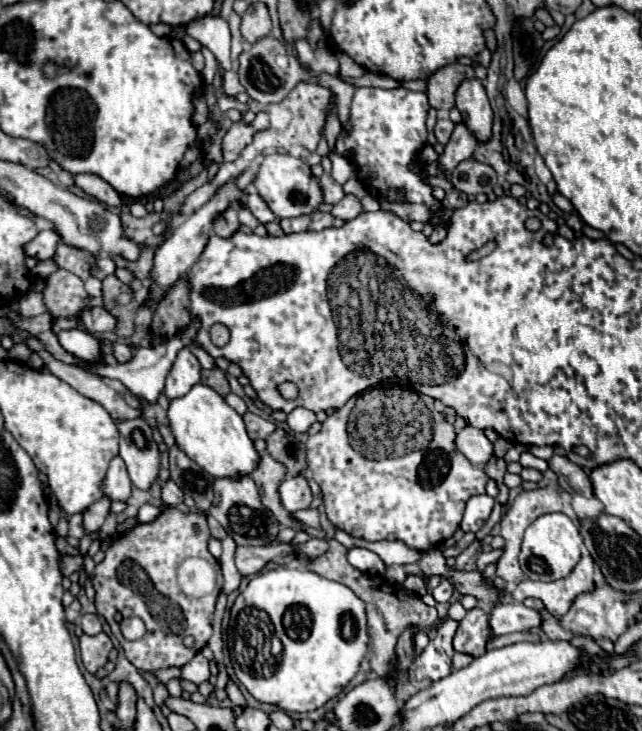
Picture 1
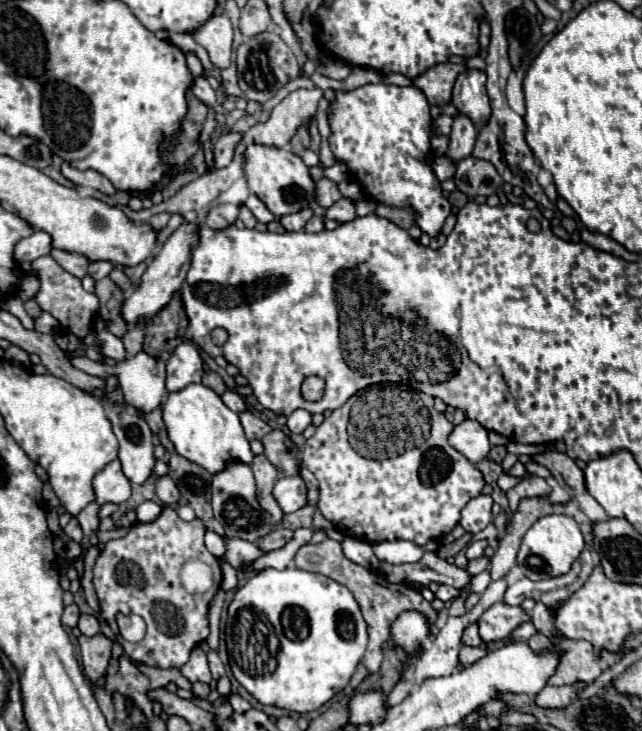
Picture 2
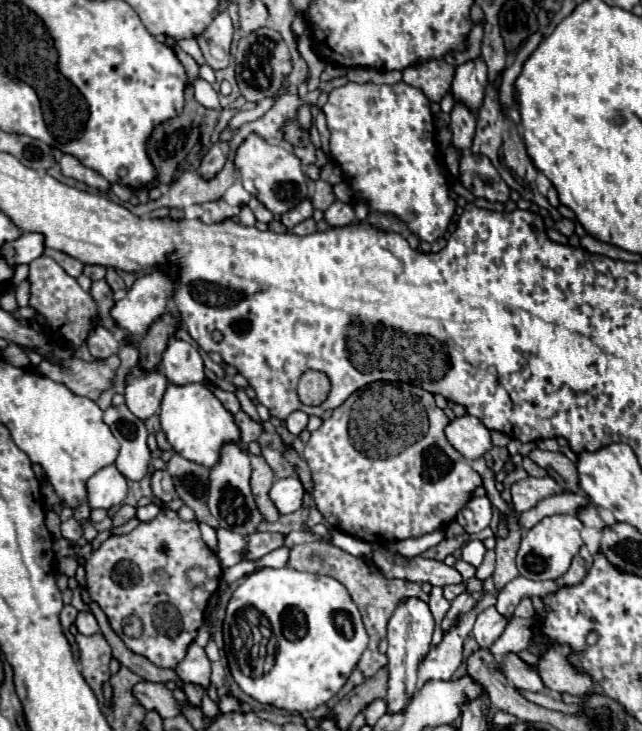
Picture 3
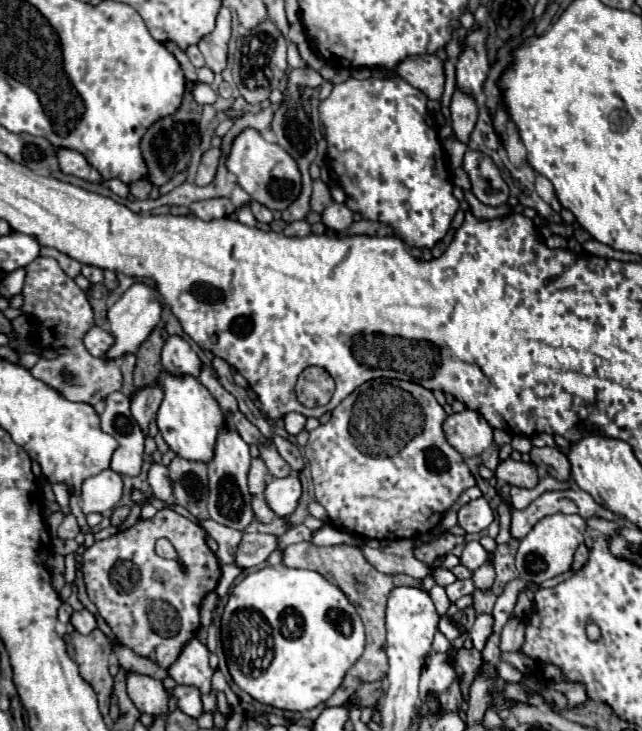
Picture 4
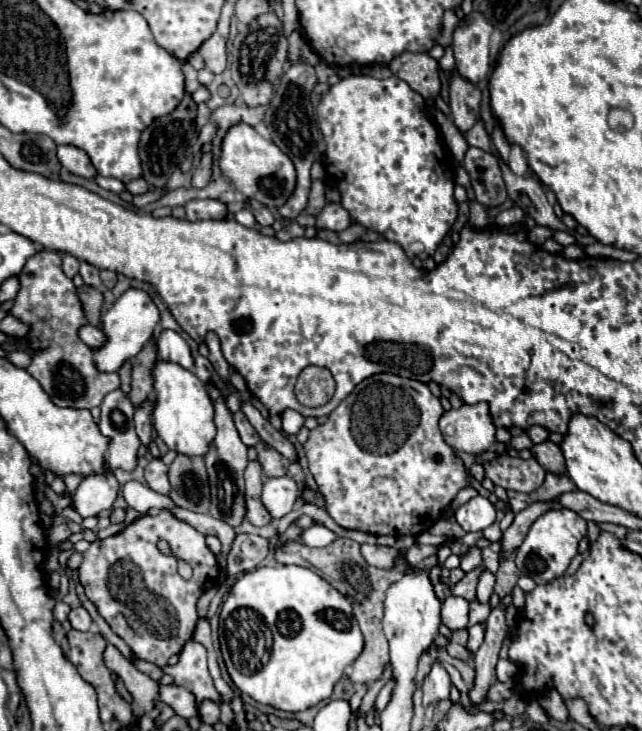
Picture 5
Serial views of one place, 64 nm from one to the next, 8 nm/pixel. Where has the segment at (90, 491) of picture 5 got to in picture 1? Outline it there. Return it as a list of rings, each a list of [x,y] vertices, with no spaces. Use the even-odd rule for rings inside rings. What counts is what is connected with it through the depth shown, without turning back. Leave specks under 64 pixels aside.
[[[116,456],[110,466],[108,466],[108,472],[102,480],[102,494],[110,500],[120,500],[120,502],[126,502],[128,496],[130,496],[130,478],[128,478],[128,472],[126,472],[126,466],[122,462],[120,456]]]

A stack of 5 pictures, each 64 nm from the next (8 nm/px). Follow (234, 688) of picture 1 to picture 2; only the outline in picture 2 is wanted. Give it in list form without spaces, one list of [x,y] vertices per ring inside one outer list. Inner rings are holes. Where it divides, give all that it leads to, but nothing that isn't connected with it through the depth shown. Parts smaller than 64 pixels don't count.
[[[233,692],[228,696],[228,701],[233,710],[238,713],[244,713],[252,708],[251,704],[247,700]]]

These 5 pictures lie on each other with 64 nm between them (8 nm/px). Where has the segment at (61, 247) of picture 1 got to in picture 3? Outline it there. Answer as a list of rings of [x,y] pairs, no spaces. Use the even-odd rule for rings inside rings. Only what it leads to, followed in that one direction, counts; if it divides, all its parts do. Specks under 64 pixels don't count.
[[[46,248],[44,250],[44,256],[50,256],[50,258],[54,258],[72,278],[78,278],[80,274],[82,274],[82,268],[84,268],[84,264],[80,262],[80,260],[76,260],[76,258],[72,258],[72,256],[68,256],[68,254],[64,254],[64,252],[58,252],[58,250],[52,250],[52,248]]]

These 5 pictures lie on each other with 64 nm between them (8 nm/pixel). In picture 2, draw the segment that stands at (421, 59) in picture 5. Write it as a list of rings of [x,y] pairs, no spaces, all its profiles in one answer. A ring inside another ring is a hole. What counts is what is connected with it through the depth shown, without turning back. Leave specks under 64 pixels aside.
[[[450,62],[436,64],[436,66],[428,68],[426,72],[422,72],[420,76],[412,78],[412,84],[426,94],[430,104],[436,104],[436,106],[442,108],[444,104],[450,102],[452,86],[454,86],[456,76],[464,70],[466,68],[462,64],[450,64]]]

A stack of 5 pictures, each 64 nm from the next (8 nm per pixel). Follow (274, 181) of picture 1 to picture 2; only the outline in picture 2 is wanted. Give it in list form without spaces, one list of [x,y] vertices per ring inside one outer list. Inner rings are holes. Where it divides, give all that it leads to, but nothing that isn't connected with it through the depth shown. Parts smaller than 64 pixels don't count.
[[[248,144],[244,150],[244,174],[248,180],[248,188],[268,206],[274,216],[286,216],[310,206],[314,196],[314,182],[308,174],[308,166],[296,154],[264,146],[264,144]]]

